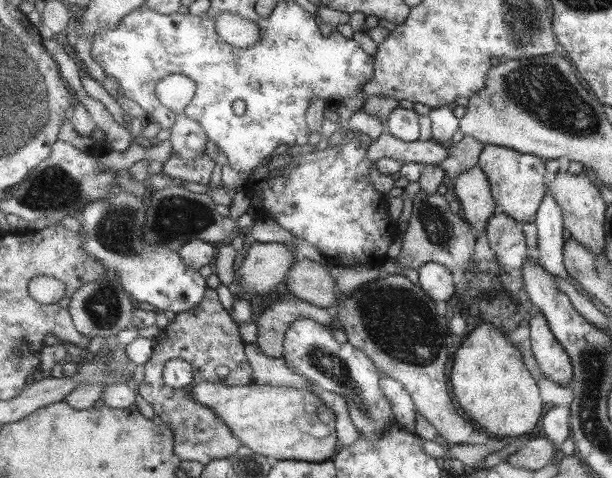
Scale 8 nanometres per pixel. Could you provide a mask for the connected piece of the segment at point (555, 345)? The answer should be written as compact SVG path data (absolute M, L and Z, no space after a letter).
M533 309L527 326L531 352L543 377L561 386L570 383L573 365L569 355L554 338L553 333L550 333L549 325L546 325L545 317L538 309Z

